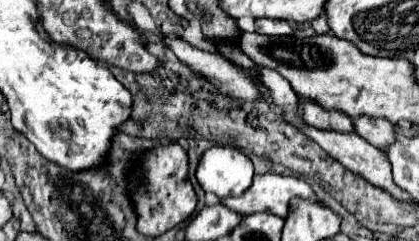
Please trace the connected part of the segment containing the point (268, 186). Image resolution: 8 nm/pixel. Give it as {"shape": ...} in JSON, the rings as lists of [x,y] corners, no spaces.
{"shape":[[[275,173],[255,175],[253,185],[241,197],[227,197],[221,203],[229,205],[229,209],[241,215],[267,211],[279,217],[287,217],[287,213],[291,211],[291,199],[295,197],[311,203],[321,203],[307,181]]]}

